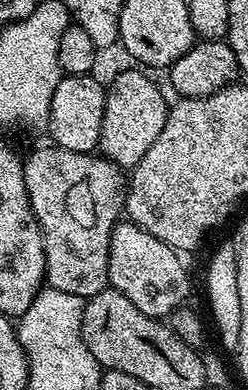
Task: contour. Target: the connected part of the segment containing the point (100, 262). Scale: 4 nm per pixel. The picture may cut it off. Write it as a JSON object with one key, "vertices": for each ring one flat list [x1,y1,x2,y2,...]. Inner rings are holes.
{"vertices":[[48,146,26,153,23,173,43,239,46,287,84,298,96,296,108,287,109,238,125,208,124,169,102,154]]}

